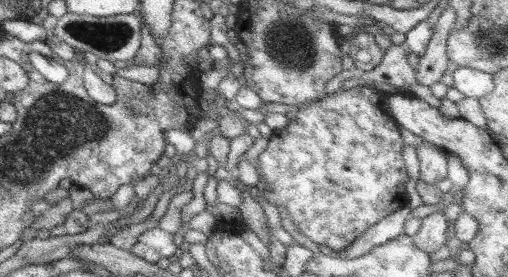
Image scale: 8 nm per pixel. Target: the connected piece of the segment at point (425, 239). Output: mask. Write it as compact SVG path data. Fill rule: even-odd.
M436 212L422 220L422 225L412 234L412 244L428 254L434 254L447 242L448 228L452 223L446 219L444 212Z

